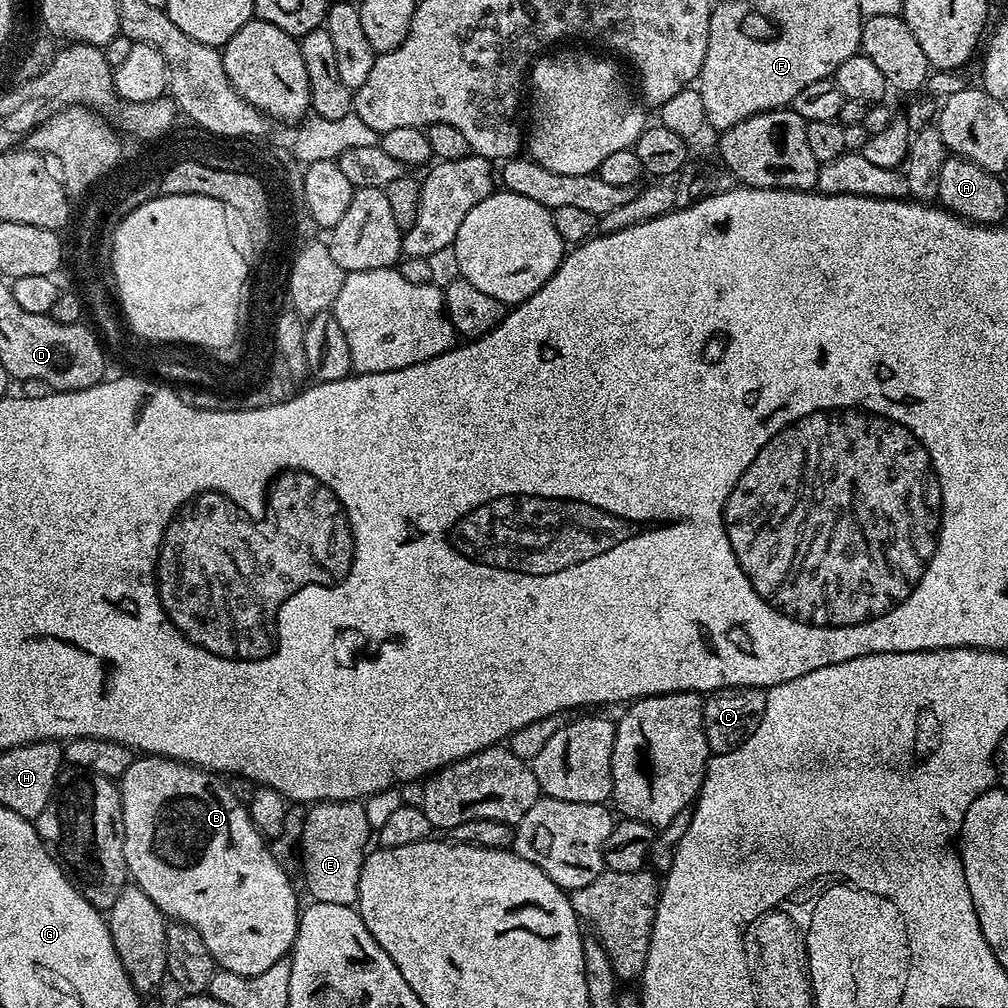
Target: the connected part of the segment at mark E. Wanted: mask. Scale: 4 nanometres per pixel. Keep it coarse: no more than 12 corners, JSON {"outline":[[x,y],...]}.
{"outline":[[354,800],[307,809],[299,842],[313,901],[355,905],[369,851]]}

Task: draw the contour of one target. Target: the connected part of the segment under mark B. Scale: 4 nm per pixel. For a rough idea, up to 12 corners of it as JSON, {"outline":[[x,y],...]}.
{"outline":[[227,779],[118,780],[129,877],[223,971],[285,959],[301,909]]}

